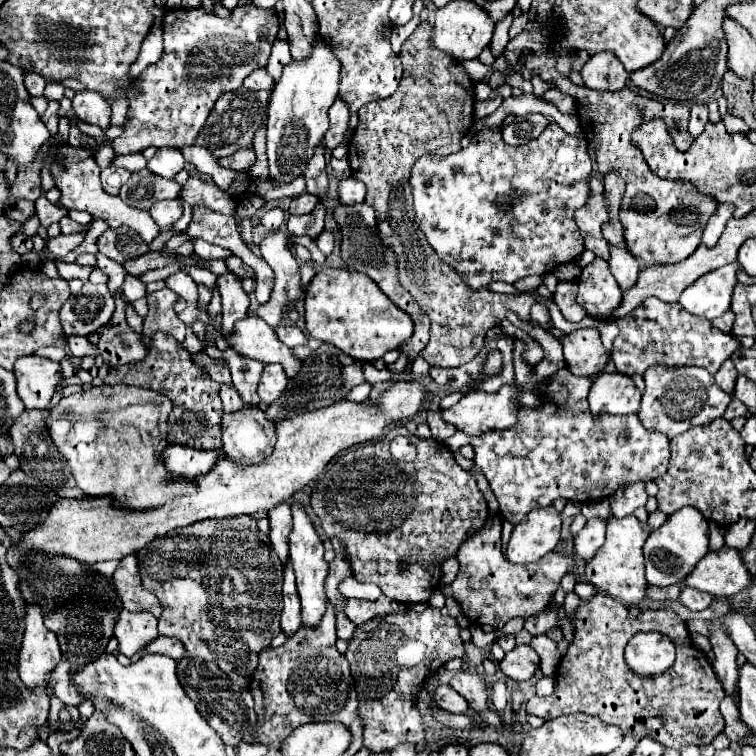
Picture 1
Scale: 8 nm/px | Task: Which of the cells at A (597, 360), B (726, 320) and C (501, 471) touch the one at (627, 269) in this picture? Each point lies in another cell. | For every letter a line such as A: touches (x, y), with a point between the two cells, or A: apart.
A: apart
B: apart
C: apart

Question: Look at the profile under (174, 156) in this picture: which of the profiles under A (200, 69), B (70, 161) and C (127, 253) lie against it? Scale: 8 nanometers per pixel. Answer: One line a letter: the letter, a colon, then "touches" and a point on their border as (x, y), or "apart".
A: touches (169, 145)
B: apart
C: apart

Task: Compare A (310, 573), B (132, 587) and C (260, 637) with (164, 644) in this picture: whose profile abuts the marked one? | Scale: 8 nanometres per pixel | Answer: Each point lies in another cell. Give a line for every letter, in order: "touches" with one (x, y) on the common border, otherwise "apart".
A: apart
B: apart
C: touches (179, 640)

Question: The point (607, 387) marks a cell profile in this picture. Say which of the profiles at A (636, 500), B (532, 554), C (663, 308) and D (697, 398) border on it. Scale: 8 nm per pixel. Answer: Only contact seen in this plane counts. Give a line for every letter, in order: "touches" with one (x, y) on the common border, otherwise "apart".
A: apart
B: apart
C: touches (623, 373)
D: touches (639, 403)

